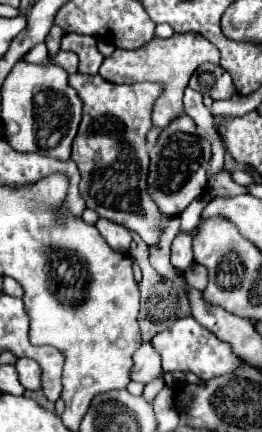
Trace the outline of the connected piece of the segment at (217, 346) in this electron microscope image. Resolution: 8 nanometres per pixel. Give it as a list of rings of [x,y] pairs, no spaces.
[[[191,316],[181,318],[171,328],[159,332],[151,340],[151,344],[155,346],[157,354],[161,354],[161,362],[163,362],[165,372],[183,370],[183,372],[193,372],[201,380],[211,380],[215,376],[231,372],[235,366],[241,364],[241,360],[233,354],[233,350],[227,342],[217,340],[215,334],[211,334],[207,328],[199,326]]]

